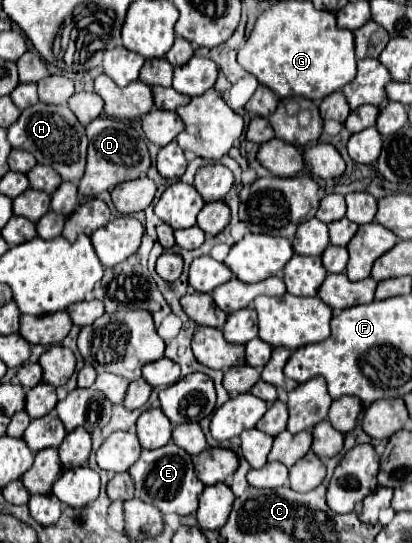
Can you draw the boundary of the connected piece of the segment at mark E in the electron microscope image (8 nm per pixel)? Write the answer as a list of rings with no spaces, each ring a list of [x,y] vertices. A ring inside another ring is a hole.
[[[173,442],[157,450],[143,450],[141,458],[129,468],[129,472],[133,476],[137,496],[143,502],[159,508],[163,514],[175,512],[179,516],[187,516],[197,510],[197,496],[203,490],[203,482],[195,476],[191,456]]]

